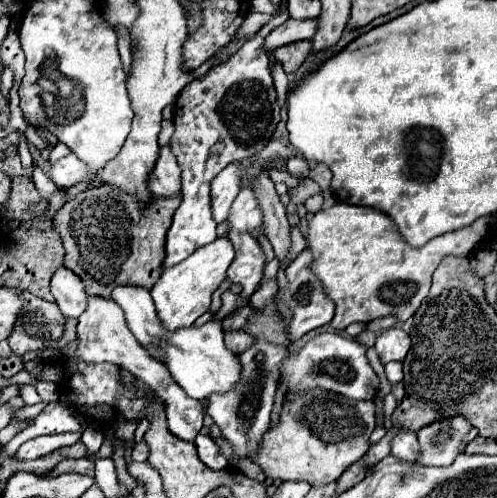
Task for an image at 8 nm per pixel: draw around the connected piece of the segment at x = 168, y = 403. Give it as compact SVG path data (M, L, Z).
M89 296L89 306L79 316L77 332L79 332L77 358L81 358L83 362L89 362L89 364L111 362L111 364L117 364L117 366L129 370L135 378L145 382L155 396L159 396L165 402L165 414L167 414L169 430L181 440L195 440L195 436L203 428L203 406L201 406L201 402L189 398L171 380L167 368L161 362L157 362L155 358L151 358L149 352L137 342L137 338L133 338L131 330L127 328L123 310L113 300L99 298L99 296Z

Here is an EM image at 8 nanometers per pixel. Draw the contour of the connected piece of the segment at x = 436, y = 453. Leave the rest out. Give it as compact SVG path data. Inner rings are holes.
M465 416L431 422L417 432L421 452L415 460L417 466L449 466L461 454L461 446L471 430Z

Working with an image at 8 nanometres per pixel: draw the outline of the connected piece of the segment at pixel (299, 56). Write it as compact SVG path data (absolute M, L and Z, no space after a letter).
M301 40L301 42L291 42L289 46L281 46L273 52L273 56L283 64L287 74L293 74L303 60L307 58L307 54L311 52L311 42L309 40Z

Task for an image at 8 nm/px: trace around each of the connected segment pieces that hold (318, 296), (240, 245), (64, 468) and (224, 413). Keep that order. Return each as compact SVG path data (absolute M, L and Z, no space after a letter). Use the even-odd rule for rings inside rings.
M303 250L293 260L293 264L285 270L285 276L287 276L287 292L285 292L283 298L289 304L289 308L293 310L293 322L291 322L291 336L293 336L293 340L299 340L303 334L307 334L313 328L319 328L323 324L329 324L331 318L333 318L333 312L335 312L333 300L325 294L321 282L317 282L317 276L313 274L311 264L313 264L311 252L309 250Z
M229 230L229 240L235 246L235 260L227 270L227 278L235 284L241 284L243 286L241 296L249 300L249 296L255 292L257 284L263 278L265 254L257 238L249 232L237 234L235 230Z
M63 460L63 462L59 462L59 464L55 466L53 472L43 474L43 476L45 476L45 478L55 478L55 476L61 476L61 474L67 474L67 472L93 476L93 474L95 474L95 466L93 466L93 462L87 462L87 460Z
M255 338L255 344L237 354L241 362L241 378L229 394L211 394L209 396L209 408L207 414L215 420L215 424L221 428L223 438L229 440L235 446L235 456L245 458L249 456L263 432L269 426L269 414L273 410L275 402L275 390L279 386L279 364L289 356L287 344L273 344L265 338Z

